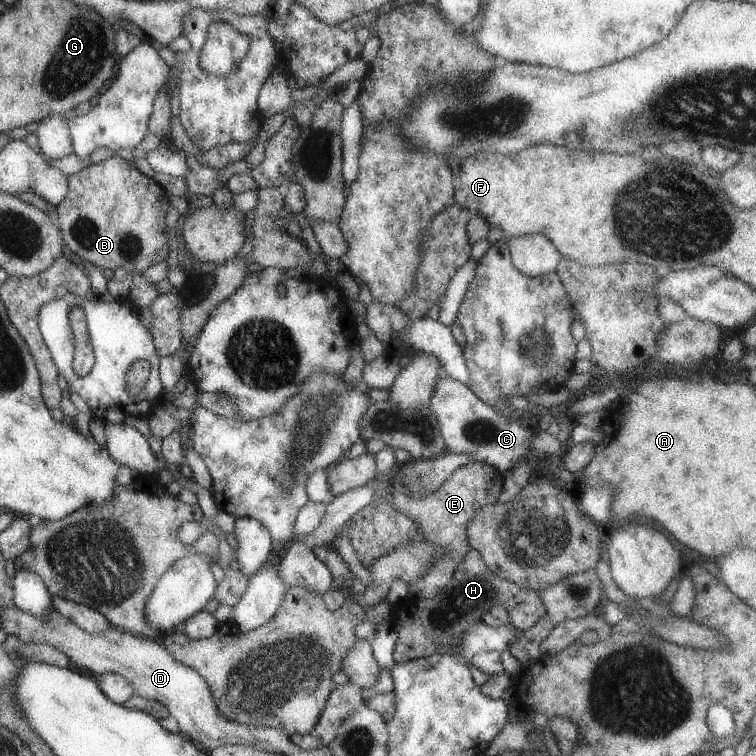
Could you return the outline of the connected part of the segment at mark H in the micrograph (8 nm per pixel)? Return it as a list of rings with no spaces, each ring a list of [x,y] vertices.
[[[471,548],[455,567],[447,586],[443,586],[433,598],[427,598],[425,602],[429,606],[421,608],[421,614],[409,614],[403,620],[398,618],[399,626],[395,628],[397,640],[391,652],[393,662],[405,662],[435,653],[453,655],[459,636],[463,636],[463,630],[479,624],[483,612],[495,605],[505,608],[508,624],[519,631],[533,626],[545,614],[537,591],[521,588],[495,576],[487,570],[478,552]]]

